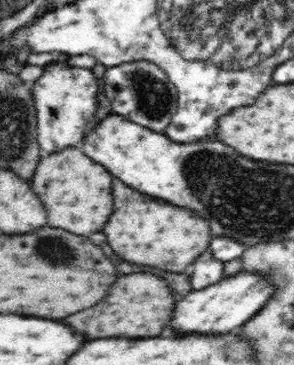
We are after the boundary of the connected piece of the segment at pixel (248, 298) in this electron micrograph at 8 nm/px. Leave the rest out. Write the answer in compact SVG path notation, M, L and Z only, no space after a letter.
M240 271L234 275L228 275L216 282L188 294L184 300L176 302L174 310L174 333L181 333L185 336L207 336L208 334L226 334L230 330L238 330L243 324L268 302L269 282L264 278L256 278L256 273Z

